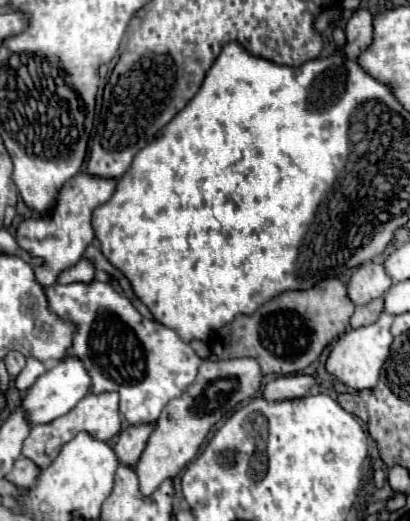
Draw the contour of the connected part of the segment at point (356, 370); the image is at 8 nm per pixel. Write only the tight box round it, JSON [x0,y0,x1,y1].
[326,312,394,390]

